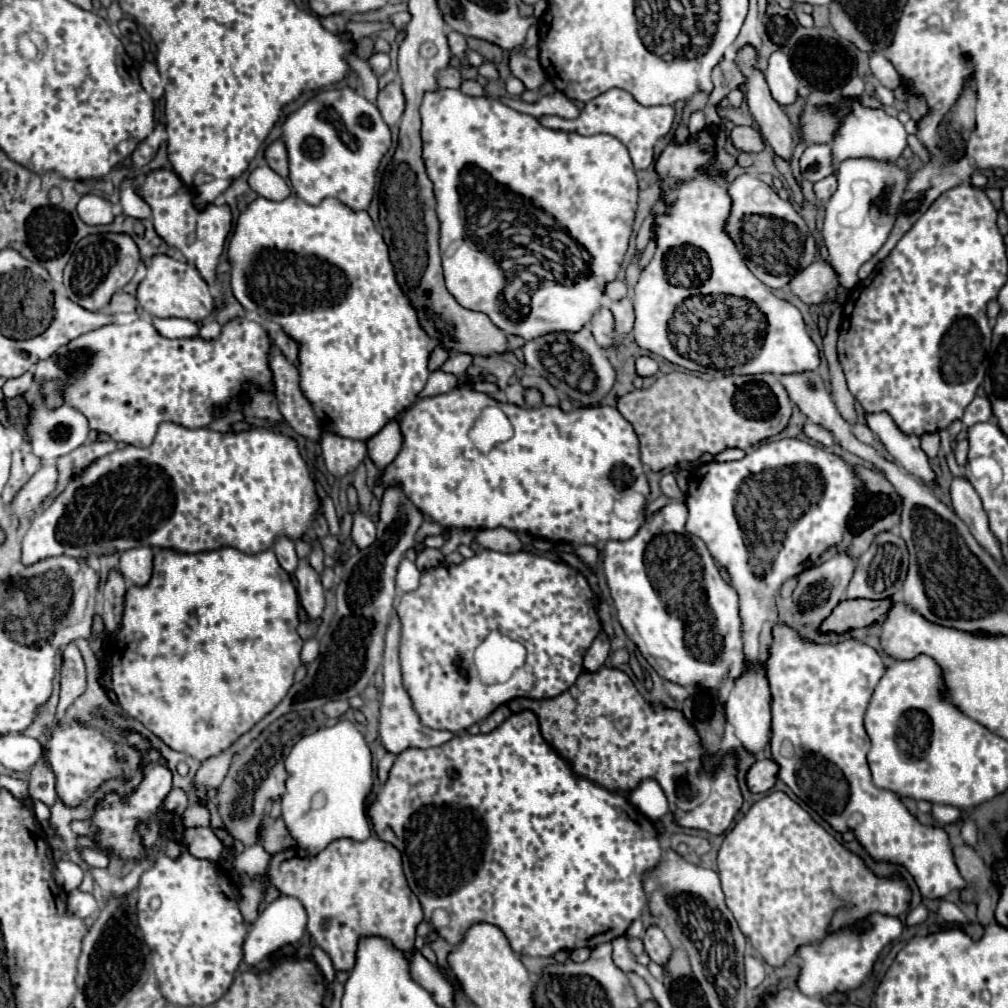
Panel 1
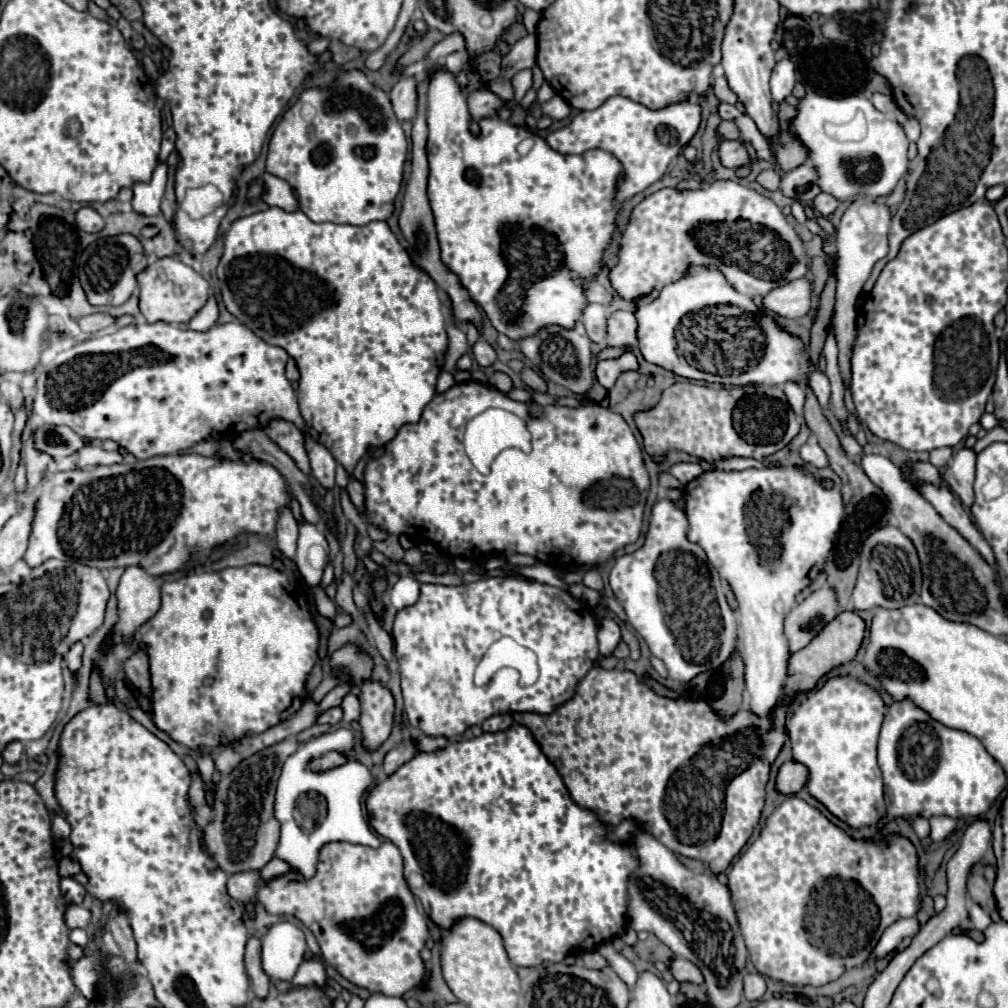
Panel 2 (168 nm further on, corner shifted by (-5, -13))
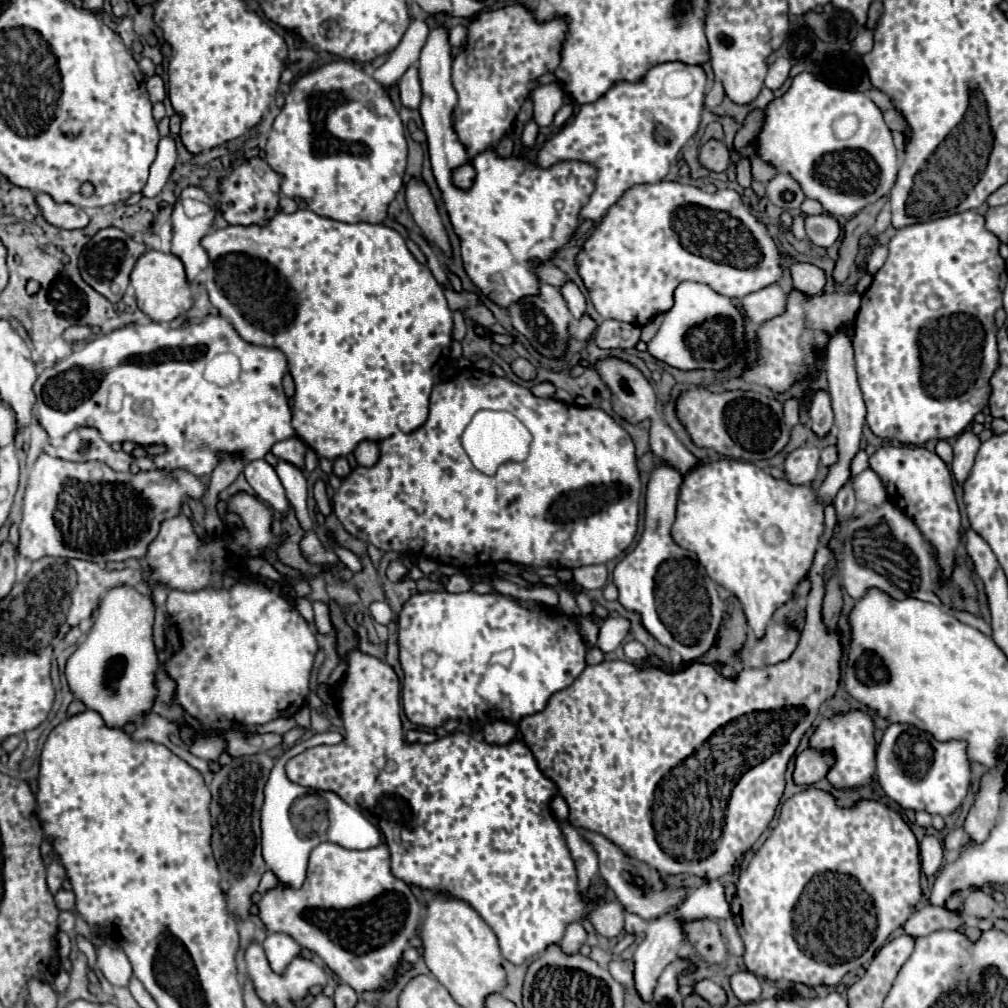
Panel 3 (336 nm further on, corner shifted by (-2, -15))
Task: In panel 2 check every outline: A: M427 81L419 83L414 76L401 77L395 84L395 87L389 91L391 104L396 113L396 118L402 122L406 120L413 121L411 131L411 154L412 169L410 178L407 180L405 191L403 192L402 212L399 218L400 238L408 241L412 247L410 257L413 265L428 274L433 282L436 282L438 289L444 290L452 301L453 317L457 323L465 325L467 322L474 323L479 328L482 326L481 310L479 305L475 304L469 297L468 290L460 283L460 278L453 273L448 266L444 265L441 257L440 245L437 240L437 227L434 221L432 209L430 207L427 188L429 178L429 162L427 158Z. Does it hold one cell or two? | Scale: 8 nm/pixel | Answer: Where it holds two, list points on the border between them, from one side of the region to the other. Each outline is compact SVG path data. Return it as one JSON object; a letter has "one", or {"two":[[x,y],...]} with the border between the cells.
{"A":{"two":[[419,83],[416,91],[416,114],[413,120]]}}

